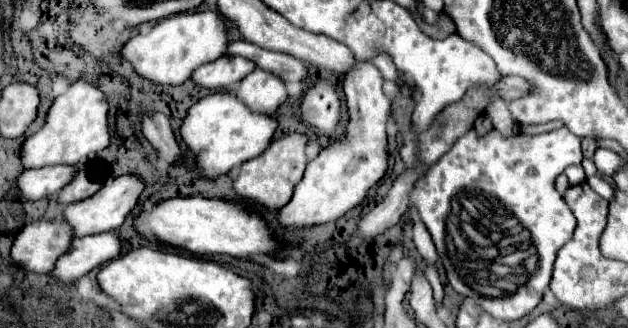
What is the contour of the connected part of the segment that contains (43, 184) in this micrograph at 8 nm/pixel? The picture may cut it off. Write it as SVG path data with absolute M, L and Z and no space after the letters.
M44 166L34 170L24 170L16 178L16 188L26 200L42 200L46 196L54 196L68 184L72 178L72 172L76 172L78 166Z

